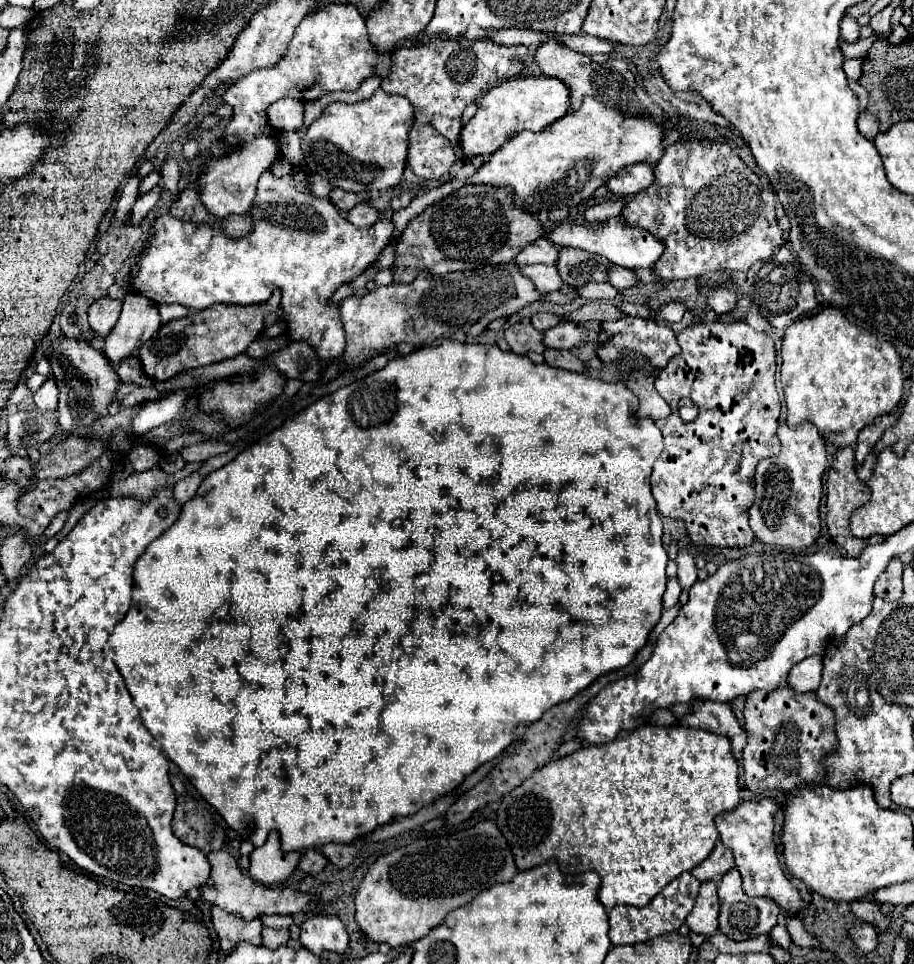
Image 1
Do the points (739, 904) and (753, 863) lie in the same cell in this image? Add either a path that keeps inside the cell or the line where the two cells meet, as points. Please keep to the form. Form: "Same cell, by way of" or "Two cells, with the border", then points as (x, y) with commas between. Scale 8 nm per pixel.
Two cells, with the border (735, 867), (740, 873), (742, 890), (745, 892), (745, 895), (765, 897), (765, 899), (773, 900), (773, 903), (776, 903), (777, 907), (780, 908)

